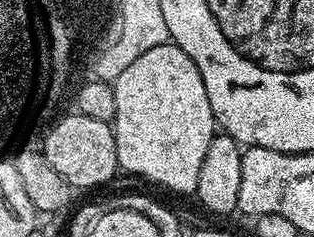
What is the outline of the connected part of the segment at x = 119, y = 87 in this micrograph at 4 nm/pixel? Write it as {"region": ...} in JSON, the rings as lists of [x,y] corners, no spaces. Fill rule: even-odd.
{"region":[[[167,44],[148,48],[144,56],[140,56],[133,64],[128,64],[124,72],[120,72],[112,85],[116,96],[116,116],[112,129],[119,167],[130,174],[139,174],[166,190],[193,195],[198,189],[204,152],[208,152],[208,144],[212,144],[216,133],[212,104],[208,104],[208,92],[204,92],[204,80],[196,64],[192,64],[190,57],[179,46]]]}

